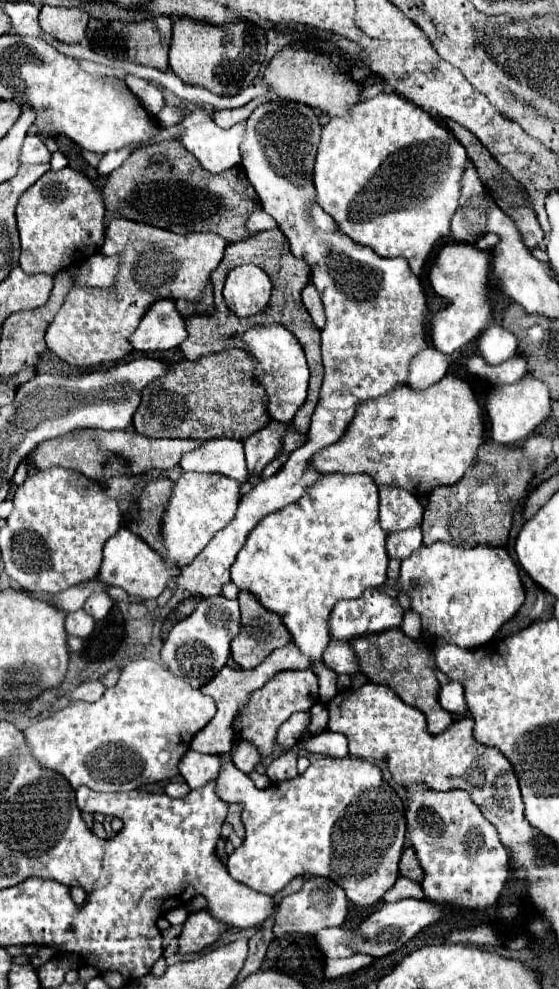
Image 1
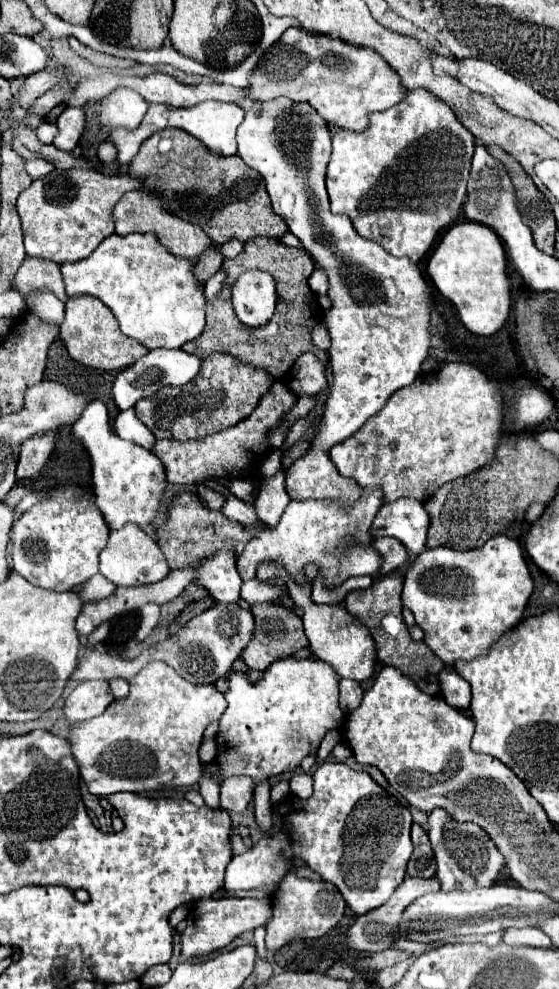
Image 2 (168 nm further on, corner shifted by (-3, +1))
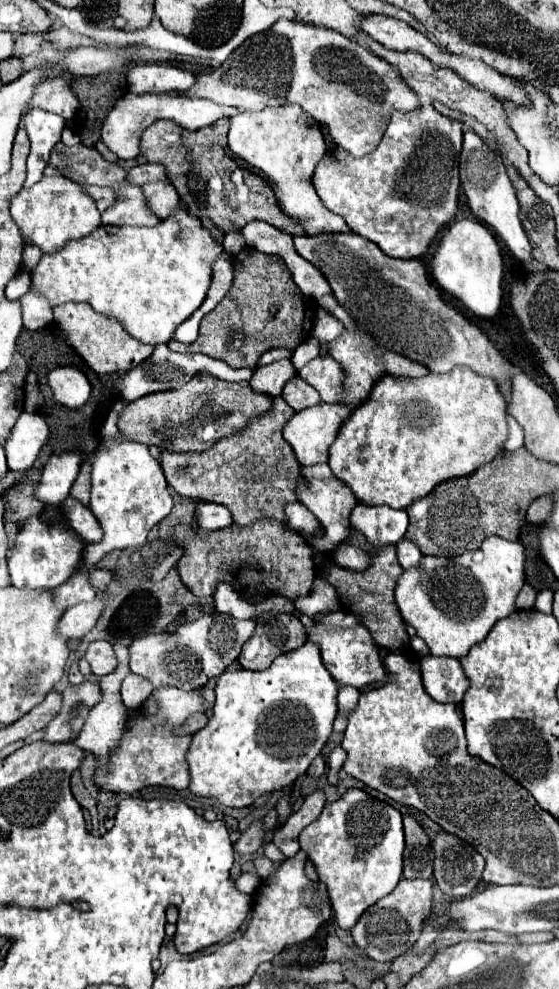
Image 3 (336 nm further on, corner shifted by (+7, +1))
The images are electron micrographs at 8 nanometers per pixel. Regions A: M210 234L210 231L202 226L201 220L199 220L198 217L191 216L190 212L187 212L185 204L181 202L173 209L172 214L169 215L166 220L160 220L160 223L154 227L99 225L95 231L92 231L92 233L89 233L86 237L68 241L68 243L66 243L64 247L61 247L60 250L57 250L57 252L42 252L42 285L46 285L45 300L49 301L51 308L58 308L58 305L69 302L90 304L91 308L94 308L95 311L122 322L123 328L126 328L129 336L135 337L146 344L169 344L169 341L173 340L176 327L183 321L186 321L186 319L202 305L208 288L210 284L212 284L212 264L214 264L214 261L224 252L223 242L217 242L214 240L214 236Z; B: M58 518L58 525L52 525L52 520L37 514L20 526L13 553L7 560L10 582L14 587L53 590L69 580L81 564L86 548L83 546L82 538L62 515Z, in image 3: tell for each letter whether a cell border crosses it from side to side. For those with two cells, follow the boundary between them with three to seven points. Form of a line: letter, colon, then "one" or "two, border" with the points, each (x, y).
A: one
B: one

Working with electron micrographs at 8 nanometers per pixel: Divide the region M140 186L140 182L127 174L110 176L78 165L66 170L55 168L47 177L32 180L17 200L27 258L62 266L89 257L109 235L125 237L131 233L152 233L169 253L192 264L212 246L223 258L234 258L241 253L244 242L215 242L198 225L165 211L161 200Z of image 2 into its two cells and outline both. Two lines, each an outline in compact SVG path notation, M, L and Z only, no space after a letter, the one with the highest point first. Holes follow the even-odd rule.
M78 165L66 170L55 168L48 173L47 177L32 180L17 200L27 258L40 259L62 266L63 263L74 263L89 257L106 237L115 234L112 212L116 203L128 191L139 189L140 186L140 182L127 174L110 176L93 168L80 168Z
M140 187L139 189L128 191L128 193L120 198L114 206L112 219L115 227L115 235L125 237L131 233L152 233L169 253L172 253L176 257L186 259L192 262L192 264L197 263L200 256L203 256L204 252L208 248L212 248L212 246L217 248L217 251L222 254L223 258L236 257L244 247L244 242L237 240L228 241L228 243L223 244L215 242L198 225L187 223L183 219L179 219L168 213L168 211L165 211L161 200L155 194L142 190Z

